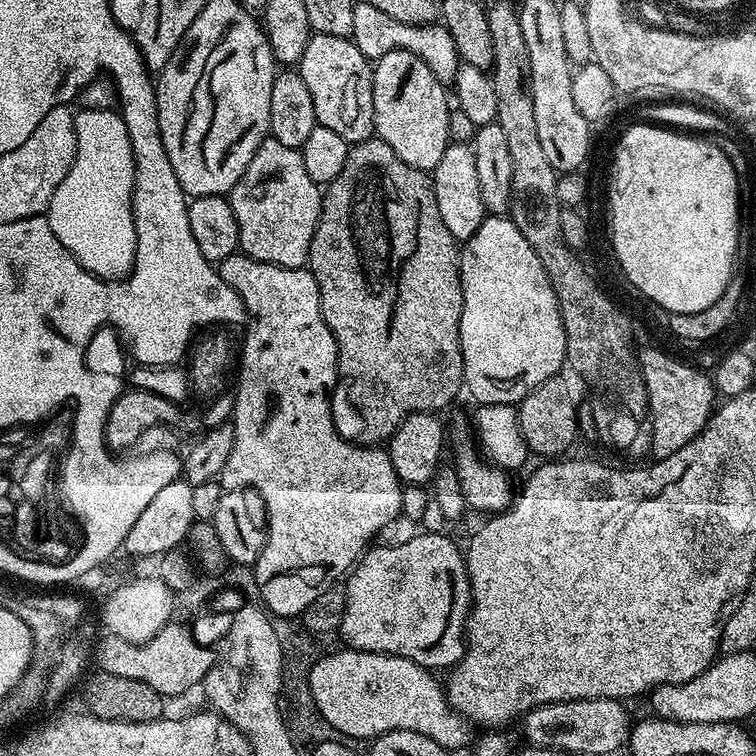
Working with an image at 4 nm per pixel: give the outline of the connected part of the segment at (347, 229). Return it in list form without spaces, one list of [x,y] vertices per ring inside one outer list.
[[[379,138],[363,140],[349,147],[346,154],[346,166],[342,174],[334,178],[323,189],[320,202],[320,217],[314,230],[314,238],[308,251],[308,271],[314,274],[318,282],[320,309],[326,326],[334,334],[336,343],[336,386],[331,389],[332,421],[338,434],[344,440],[361,446],[376,446],[387,442],[397,426],[410,414],[415,412],[439,413],[456,395],[464,383],[464,359],[460,345],[460,323],[462,322],[462,282],[460,281],[460,253],[458,241],[446,230],[442,214],[438,214],[438,198],[434,194],[431,175],[420,168],[410,166],[386,146]]]

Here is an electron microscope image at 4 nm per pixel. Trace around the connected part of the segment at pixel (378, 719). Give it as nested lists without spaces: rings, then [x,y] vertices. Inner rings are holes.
[[[343,651],[321,655],[308,675],[316,709],[330,726],[339,730],[341,737],[368,742],[387,732],[410,730],[449,750],[464,748],[468,743],[469,747],[473,743],[472,721],[448,703],[441,681],[439,684],[429,669],[401,656]]]

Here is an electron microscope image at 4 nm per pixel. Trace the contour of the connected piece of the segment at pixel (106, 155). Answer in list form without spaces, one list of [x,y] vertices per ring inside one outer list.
[[[87,106],[81,107],[81,109],[81,112],[77,111],[75,113],[76,121],[74,122],[74,130],[76,131],[76,153],[74,154],[74,162],[70,166],[66,178],[62,178],[62,182],[58,182],[58,190],[54,190],[54,198],[50,198],[47,202],[46,219],[50,230],[54,230],[54,238],[58,238],[58,242],[62,242],[62,246],[66,250],[70,250],[70,254],[76,259],[77,265],[79,265],[83,271],[85,268],[86,271],[93,272],[93,274],[88,274],[99,278],[101,281],[116,282],[121,278],[127,277],[136,261],[136,227],[134,226],[134,214],[132,213],[134,150],[130,146],[130,134],[126,130],[126,122],[119,111],[113,110],[112,108],[89,108]]]

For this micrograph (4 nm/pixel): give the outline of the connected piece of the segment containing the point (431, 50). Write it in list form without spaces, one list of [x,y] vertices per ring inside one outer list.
[[[362,2],[354,4],[353,12],[354,26],[350,39],[356,43],[358,50],[362,50],[362,54],[368,61],[375,62],[387,52],[401,48],[422,58],[422,62],[426,62],[426,66],[430,66],[430,70],[434,70],[434,74],[444,85],[451,85],[455,81],[462,61],[454,46],[454,38],[450,38],[443,23],[407,24],[406,22],[396,22],[394,18],[382,14],[382,10],[377,10],[374,6],[366,6]]]

